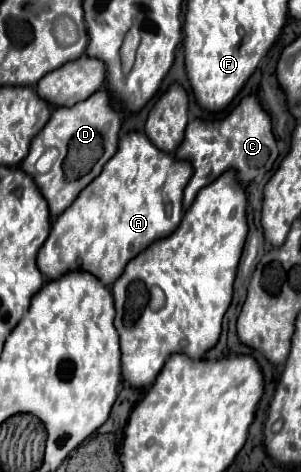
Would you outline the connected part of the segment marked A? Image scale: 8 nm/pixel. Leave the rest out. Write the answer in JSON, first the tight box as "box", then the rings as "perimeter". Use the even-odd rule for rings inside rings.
{"box":[37,131,193,285],"perimeter":[[[131,131],[119,139],[117,153],[105,163],[101,175],[93,179],[93,183],[79,193],[79,197],[63,211],[57,219],[53,219],[51,233],[43,243],[37,265],[47,279],[57,279],[71,269],[85,269],[97,275],[103,283],[113,285],[115,279],[123,273],[123,267],[129,259],[143,251],[157,237],[169,235],[175,231],[183,217],[183,189],[193,175],[193,167],[189,161],[175,159],[173,153],[165,153],[157,149],[151,139],[143,131]],[[171,203],[173,211],[167,217],[165,205]]]}

